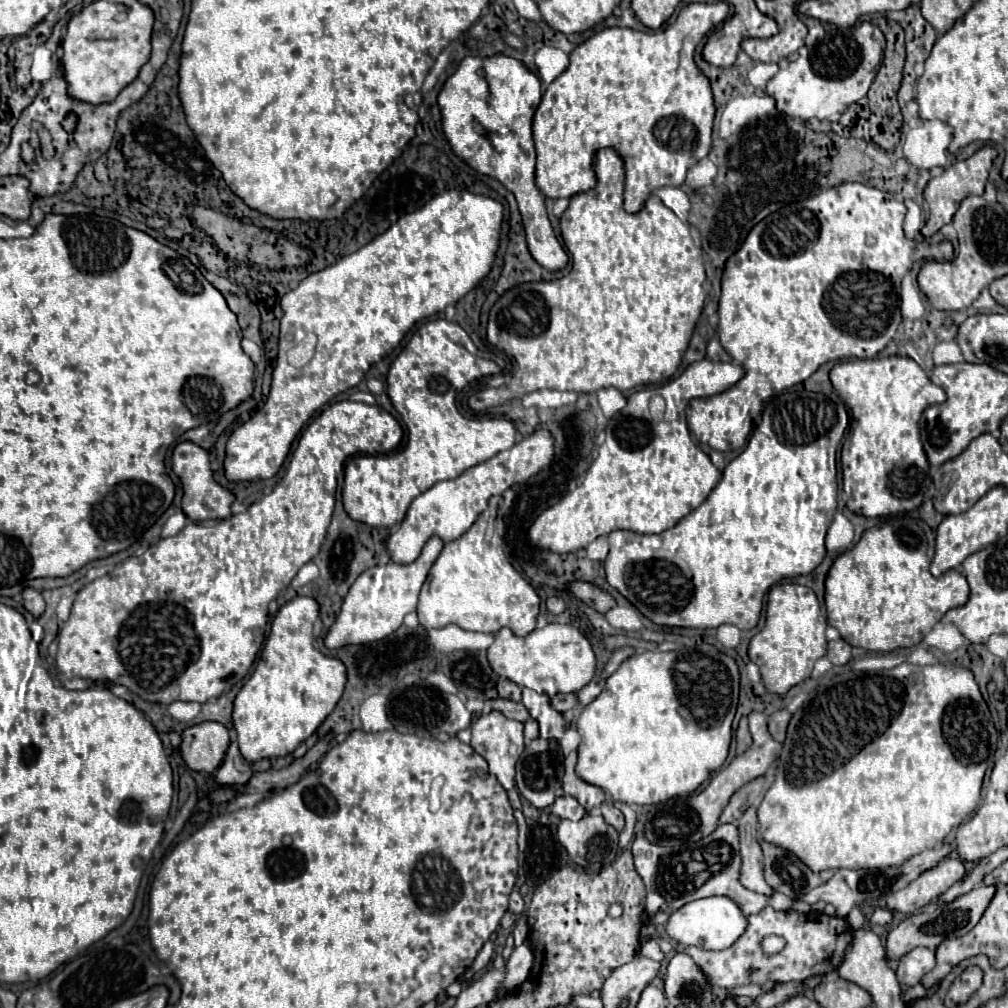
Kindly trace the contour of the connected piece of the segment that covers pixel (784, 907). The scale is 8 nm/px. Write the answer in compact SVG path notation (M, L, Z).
M772 889L772 893L768 895L768 905L774 907L776 911L788 911L788 909L792 909L794 901L796 901L796 899L792 899L792 897L776 891L776 889Z

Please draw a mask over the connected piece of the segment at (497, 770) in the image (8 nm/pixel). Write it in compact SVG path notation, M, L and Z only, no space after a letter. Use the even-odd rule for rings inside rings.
M490 711L488 715L480 715L472 727L472 749L486 759L490 773L498 779L498 783L504 789L514 789L514 767L524 751L524 735L520 721L508 719L500 711Z

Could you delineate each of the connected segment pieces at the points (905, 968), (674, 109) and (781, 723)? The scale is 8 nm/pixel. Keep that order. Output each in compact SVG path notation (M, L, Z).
M916 947L908 955L900 959L900 965L896 969L896 977L902 985L916 985L920 983L922 975L926 975L936 963L934 951L928 947Z
M726 1L690 3L682 7L674 23L656 31L612 27L602 29L580 43L570 53L568 69L548 85L546 93L542 95L542 103L534 113L532 139L536 147L538 189L550 199L568 199L576 193L592 189L592 159L602 147L614 147L624 161L624 209L628 213L638 213L654 189L664 185L680 187L686 179L688 167L710 153L712 121L716 111L714 99L710 95L710 81L698 71L694 63L694 49L714 25L728 17L728 11L730 7Z
M786 709L776 711L776 713L772 713L772 715L768 717L768 731L770 731L770 735L772 735L778 743L784 743L788 721L790 721L790 713L788 713Z

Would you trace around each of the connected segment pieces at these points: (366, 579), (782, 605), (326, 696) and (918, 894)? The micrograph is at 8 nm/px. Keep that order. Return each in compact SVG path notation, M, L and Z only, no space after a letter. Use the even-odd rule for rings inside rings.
M434 535L424 545L420 557L414 563L398 565L398 563L390 561L388 565L375 566L364 571L352 583L348 595L344 597L340 615L336 617L328 635L324 637L324 645L328 649L336 649L336 647L344 647L344 645L372 643L372 641L380 641L380 639L392 635L402 625L404 615L410 611L416 611L420 587L426 581L426 575L428 575L430 567L434 565L438 551L442 551L442 539L438 539Z
M782 583L774 585L768 593L768 607L766 607L766 625L760 633L750 639L748 657L752 663L760 667L762 683L768 691L784 695L800 681L808 679L816 659L826 655L826 619L820 611L818 599L812 589Z
M294 597L280 607L256 669L234 699L232 723L240 753L250 763L292 753L332 713L344 691L344 663L312 647L312 621L318 619L318 613L312 597Z
M950 855L942 859L936 867L924 871L904 889L890 893L886 899L886 907L890 911L902 911L912 915L932 899L940 897L950 885L954 885L962 877L964 877L964 863L958 857Z

